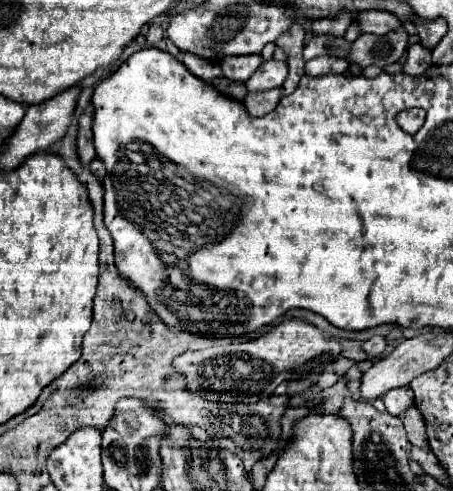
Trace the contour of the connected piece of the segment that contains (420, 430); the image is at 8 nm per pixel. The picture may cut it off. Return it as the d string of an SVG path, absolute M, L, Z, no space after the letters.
M414 406L404 414L404 428L408 436L426 436L426 424L422 420L422 414Z

